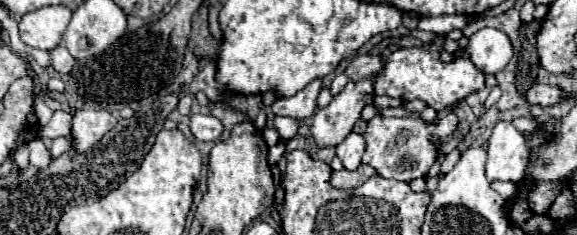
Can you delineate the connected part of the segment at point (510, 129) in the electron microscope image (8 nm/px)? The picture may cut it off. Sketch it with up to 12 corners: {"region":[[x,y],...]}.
{"region":[[498,122],[486,146],[488,180],[520,182],[526,138]]}

